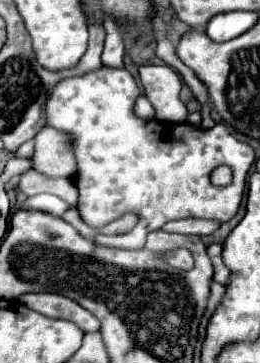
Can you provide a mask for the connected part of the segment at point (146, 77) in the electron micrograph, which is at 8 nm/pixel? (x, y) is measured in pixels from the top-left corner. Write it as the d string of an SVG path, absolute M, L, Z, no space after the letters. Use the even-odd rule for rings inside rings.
M140 66L140 80L146 98L156 110L158 120L184 122L188 112L180 102L180 76L170 66Z

